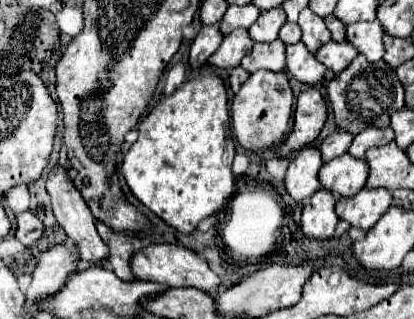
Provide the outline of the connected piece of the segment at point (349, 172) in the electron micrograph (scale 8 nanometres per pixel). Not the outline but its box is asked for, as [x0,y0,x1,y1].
[319,153,369,197]

